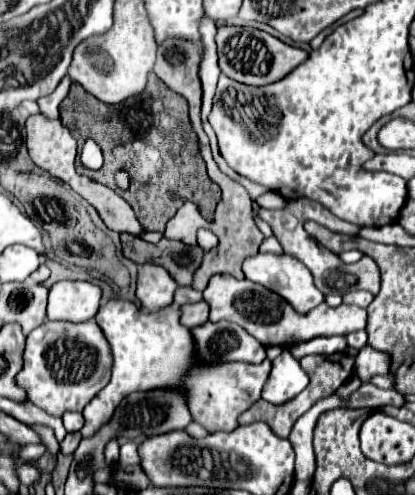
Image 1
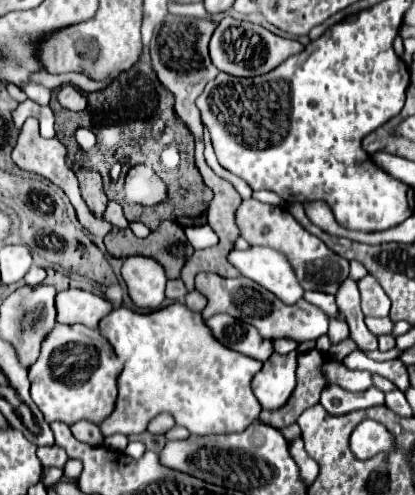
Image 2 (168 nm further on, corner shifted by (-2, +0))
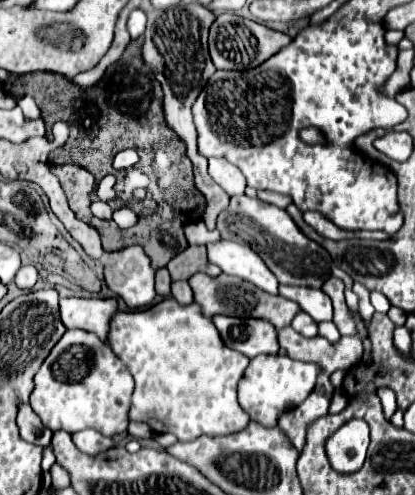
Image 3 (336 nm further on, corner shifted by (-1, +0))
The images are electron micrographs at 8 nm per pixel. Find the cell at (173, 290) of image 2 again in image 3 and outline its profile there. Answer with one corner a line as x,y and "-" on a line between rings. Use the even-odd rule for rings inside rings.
163,267
163,269
157,269
155,271
155,291
163,297
169,295
169,289
171,289
171,277
169,277
169,271

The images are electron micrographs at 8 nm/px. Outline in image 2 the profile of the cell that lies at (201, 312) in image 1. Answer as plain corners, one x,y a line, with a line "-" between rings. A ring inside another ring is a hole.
190,291
188,295
186,295
186,305
188,305
188,309
192,309
192,311
196,311
196,313
202,313
204,311
204,307
206,307
206,297
202,295
202,293
198,293
198,291

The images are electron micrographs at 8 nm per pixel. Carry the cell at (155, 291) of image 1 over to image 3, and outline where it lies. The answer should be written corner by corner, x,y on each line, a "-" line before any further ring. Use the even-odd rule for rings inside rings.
131,245
127,249
119,249
115,253
109,253
109,263
105,263
103,275
105,275
105,285
119,295
127,307
131,309
139,309
139,307
147,307
153,303
155,299
155,269
151,269
149,265
149,257
143,253
143,249
139,245

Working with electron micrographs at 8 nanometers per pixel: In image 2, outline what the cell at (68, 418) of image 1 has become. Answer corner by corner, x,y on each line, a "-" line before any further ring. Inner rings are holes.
76,421
72,427
72,433
78,441
90,443
90,445
102,445
102,435
98,431
98,427
90,421

